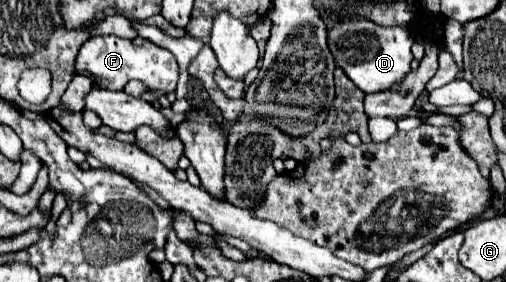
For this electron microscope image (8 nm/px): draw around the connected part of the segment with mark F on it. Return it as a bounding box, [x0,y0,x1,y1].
[75,36,179,94]

